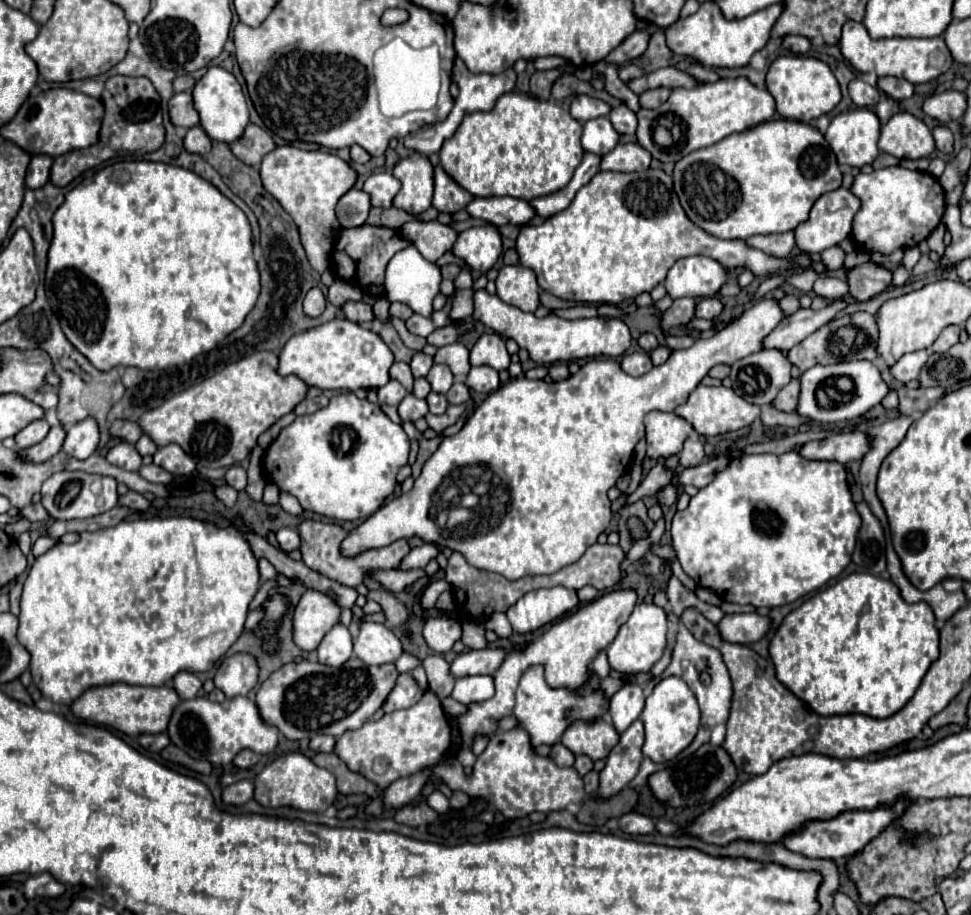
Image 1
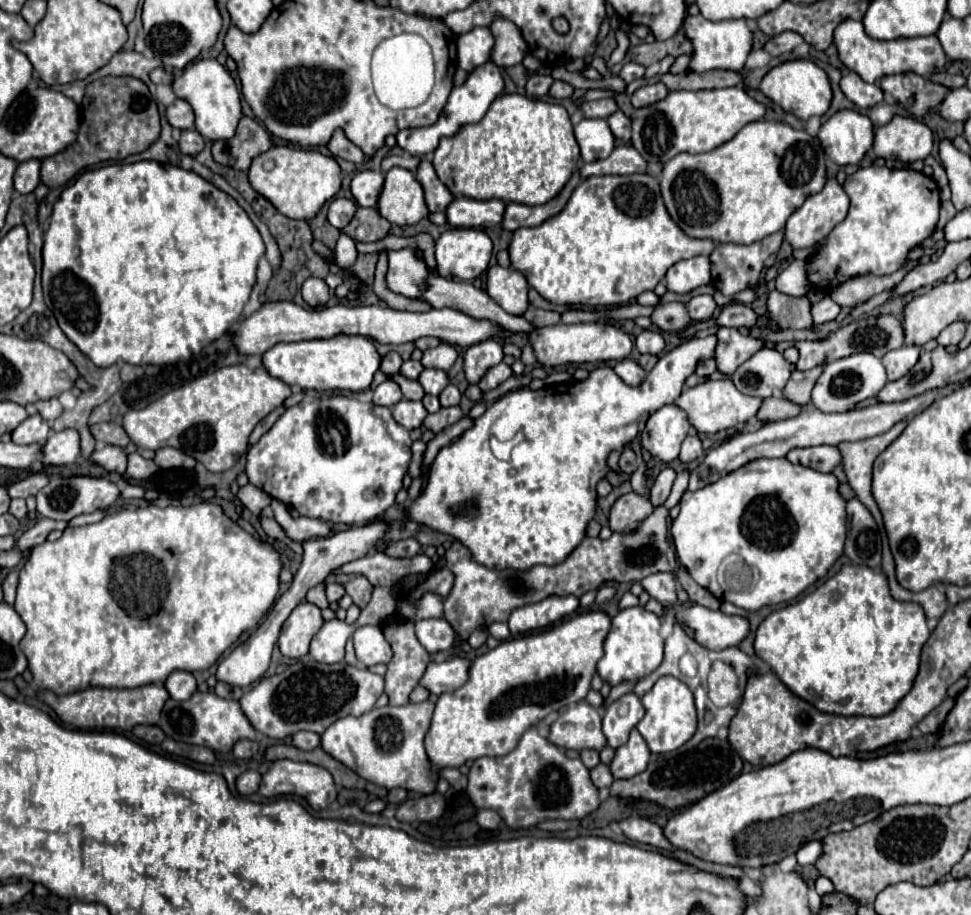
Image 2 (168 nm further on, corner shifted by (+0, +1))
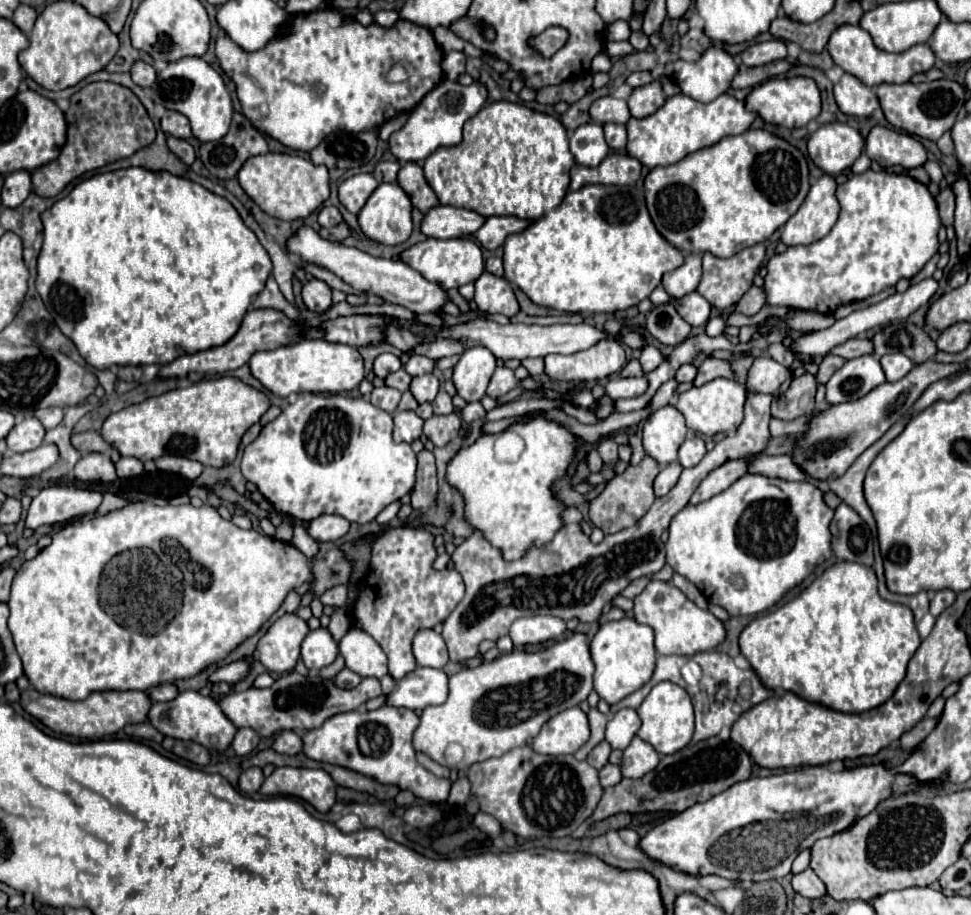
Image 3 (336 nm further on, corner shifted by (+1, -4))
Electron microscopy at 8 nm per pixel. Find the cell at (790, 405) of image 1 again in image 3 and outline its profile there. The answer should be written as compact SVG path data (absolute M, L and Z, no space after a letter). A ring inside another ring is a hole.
M827 355L821 363L819 363L819 373L817 373L817 381L819 383L827 383L829 377L841 367L845 365L845 359L843 357L837 357L837 355Z

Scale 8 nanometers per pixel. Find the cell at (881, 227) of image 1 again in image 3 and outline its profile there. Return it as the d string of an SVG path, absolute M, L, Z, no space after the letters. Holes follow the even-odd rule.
M867 169L865 173L853 175L849 181L839 185L835 197L841 205L839 219L823 239L811 245L787 247L785 253L773 255L767 263L767 275L763 281L767 305L833 313L837 307L845 303L861 301L885 291L887 287L895 287L899 279L915 277L925 267L925 263L937 253L937 233L941 227L941 219L937 213L937 203L923 183L907 175L893 175L885 171L875 173Z

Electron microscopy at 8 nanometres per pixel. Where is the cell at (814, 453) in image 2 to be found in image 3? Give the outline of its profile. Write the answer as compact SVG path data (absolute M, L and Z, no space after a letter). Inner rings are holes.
M757 453L757 461L749 465L749 473L761 473L763 477L777 477L783 481L803 481L807 475L787 455Z

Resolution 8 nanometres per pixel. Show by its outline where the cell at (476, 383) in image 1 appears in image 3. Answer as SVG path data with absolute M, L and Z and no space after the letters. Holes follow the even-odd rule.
M497 367L493 377L491 377L491 383L489 383L489 389L487 389L487 395L493 397L493 399L499 399L503 397L505 393L509 393L511 389L515 389L519 385L519 381L515 379L513 371L507 369L507 367Z

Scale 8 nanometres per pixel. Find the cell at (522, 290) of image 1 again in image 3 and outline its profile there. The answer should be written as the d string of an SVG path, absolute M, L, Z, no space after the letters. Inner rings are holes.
M481 273L475 281L475 303L479 311L485 313L501 313L513 317L519 311L519 303L513 295L513 289L507 279L495 277L491 273Z

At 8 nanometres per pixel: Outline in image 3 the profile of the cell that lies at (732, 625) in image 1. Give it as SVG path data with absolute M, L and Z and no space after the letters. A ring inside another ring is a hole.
M651 579L647 587L633 599L633 619L649 625L655 631L655 649L659 655L695 655L699 651L711 651L725 639L723 623L709 611L699 609L685 597L671 581Z

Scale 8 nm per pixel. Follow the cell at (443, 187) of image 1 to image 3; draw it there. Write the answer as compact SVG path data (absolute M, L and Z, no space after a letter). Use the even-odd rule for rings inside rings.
M405 163L397 173L397 185L409 195L413 207L421 213L427 213L431 207L437 207L439 201L423 177L423 169L417 163Z

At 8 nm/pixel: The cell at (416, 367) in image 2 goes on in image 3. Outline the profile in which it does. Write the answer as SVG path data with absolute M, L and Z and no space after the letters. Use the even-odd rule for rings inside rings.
M399 369L397 373L389 373L389 377L385 377L385 385L395 387L401 393L409 389L409 383L411 383L411 375L407 375L403 369Z

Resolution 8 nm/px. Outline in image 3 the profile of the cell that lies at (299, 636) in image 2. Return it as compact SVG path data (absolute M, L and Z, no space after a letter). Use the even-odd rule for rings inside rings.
M295 613L279 617L259 639L255 657L269 673L289 673L299 661L299 649L309 633L307 623Z

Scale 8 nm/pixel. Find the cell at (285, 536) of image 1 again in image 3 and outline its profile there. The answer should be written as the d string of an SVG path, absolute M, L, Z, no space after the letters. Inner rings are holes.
M321 515L317 519L313 519L309 523L309 535L319 541L319 543L327 543L327 541L337 541L341 539L347 531L349 531L349 521L345 521L343 517L337 515Z

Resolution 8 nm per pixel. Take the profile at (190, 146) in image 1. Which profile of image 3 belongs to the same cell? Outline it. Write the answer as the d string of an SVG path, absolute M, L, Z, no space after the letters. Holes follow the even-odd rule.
M167 137L167 147L185 163L185 165L191 165L195 161L195 149L183 141L183 139L177 139L177 137Z

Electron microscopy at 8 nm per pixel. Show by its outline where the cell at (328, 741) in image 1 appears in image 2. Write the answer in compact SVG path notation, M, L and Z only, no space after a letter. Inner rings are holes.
M298 732L292 740L294 740L292 744L300 750L314 750L320 746L320 736L314 732Z

